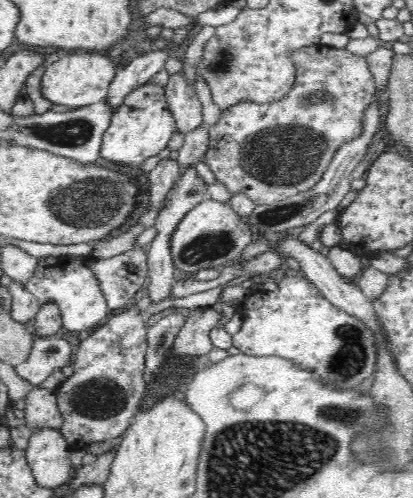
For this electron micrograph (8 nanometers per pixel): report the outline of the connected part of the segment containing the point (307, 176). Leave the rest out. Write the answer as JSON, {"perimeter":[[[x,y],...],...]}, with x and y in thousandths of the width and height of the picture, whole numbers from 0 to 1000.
{"perimeter":[[[772,88],[707,106],[707,124],[717,141],[714,167],[688,197],[639,211],[586,203],[535,221],[528,243],[494,255],[501,293],[487,311],[489,327],[518,347],[523,369],[542,373],[559,392],[593,392],[617,412],[683,404],[760,378],[818,297],[877,271],[877,239],[908,199],[906,153],[886,120],[843,98],[804,98]]]}

